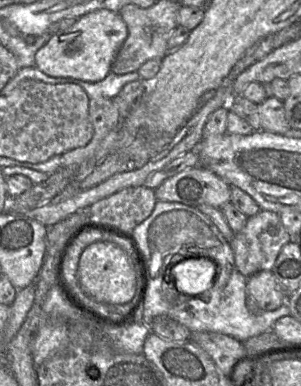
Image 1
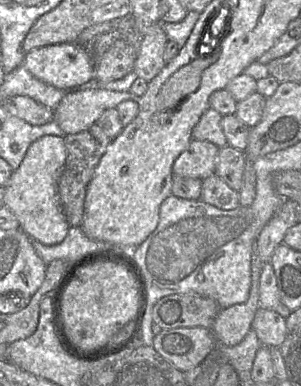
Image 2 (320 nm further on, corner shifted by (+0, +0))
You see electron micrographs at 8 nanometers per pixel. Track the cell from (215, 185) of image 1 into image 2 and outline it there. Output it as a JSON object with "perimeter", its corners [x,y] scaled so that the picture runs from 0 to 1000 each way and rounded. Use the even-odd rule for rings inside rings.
{"perimeter":[[[638,360],[625,383],[581,415],[571,446],[585,456],[681,464],[718,443],[728,381],[694,365]]]}

